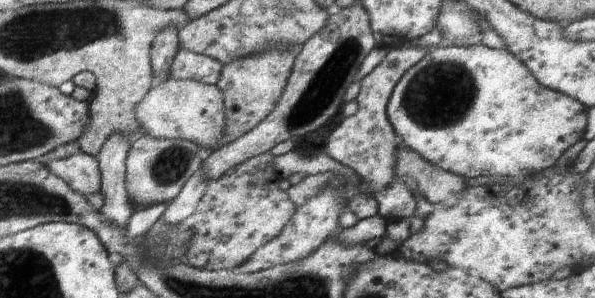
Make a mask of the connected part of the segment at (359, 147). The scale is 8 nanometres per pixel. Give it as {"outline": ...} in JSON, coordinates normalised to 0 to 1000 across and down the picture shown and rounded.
{"outline":[[[691,141],[671,151],[671,158],[657,158],[640,211],[607,268],[607,302],[597,329],[602,352],[600,379],[576,399],[566,419],[553,453],[543,503],[563,540],[570,540],[573,554],[590,560],[605,601],[624,628],[624,654],[627,654],[637,695],[634,715],[650,742],[654,735],[669,742],[684,735],[691,785],[709,772],[713,735],[699,718],[699,668],[694,641],[681,614],[664,607],[667,453],[661,419],[655,419],[654,399],[650,399],[650,349],[661,295],[677,258],[677,248],[706,198],[711,198],[718,174],[718,164],[691,151]]]}

